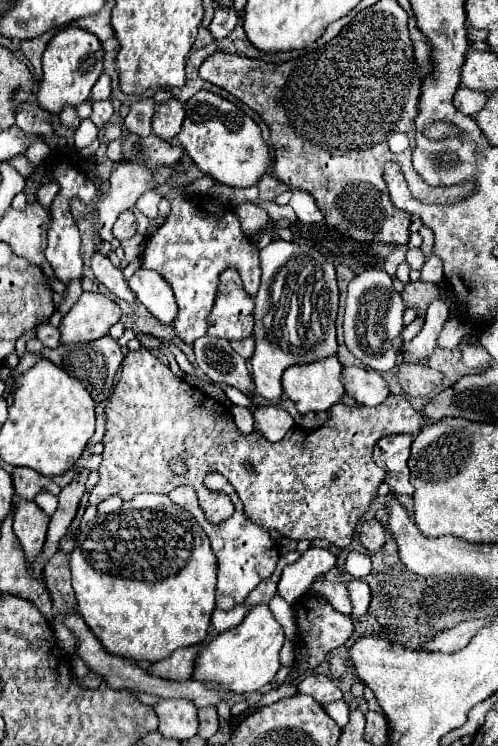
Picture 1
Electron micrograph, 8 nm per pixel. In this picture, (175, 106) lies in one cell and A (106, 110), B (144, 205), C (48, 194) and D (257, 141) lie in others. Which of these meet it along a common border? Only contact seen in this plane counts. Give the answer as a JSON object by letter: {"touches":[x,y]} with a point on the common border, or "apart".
{"A":"apart","B":"apart","C":"apart","D":{"touches":[182,121]}}

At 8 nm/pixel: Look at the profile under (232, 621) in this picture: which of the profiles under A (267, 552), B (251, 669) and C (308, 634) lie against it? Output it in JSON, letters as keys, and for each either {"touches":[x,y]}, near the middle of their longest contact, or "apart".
{"A":{"touches":[230,608]},"B":{"touches":[235,626]},"C":"apart"}

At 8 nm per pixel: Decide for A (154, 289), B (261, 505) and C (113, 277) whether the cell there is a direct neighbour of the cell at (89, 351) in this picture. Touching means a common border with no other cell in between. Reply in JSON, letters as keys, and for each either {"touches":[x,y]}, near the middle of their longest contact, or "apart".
{"A":"apart","B":{"touches":[117,378]},"C":"apart"}

